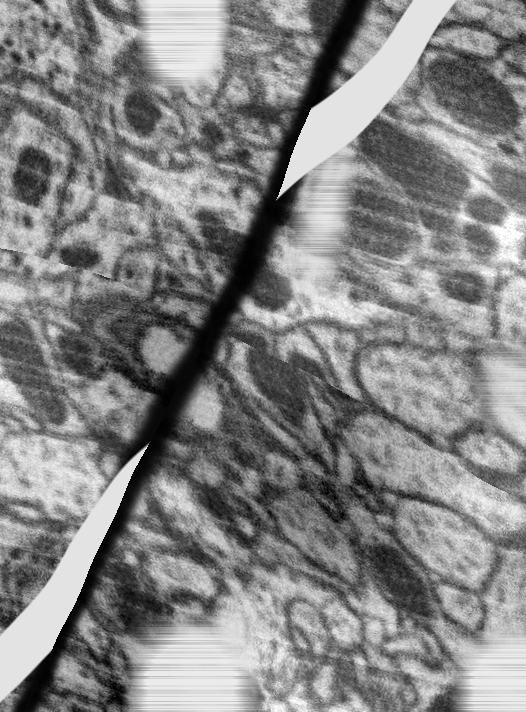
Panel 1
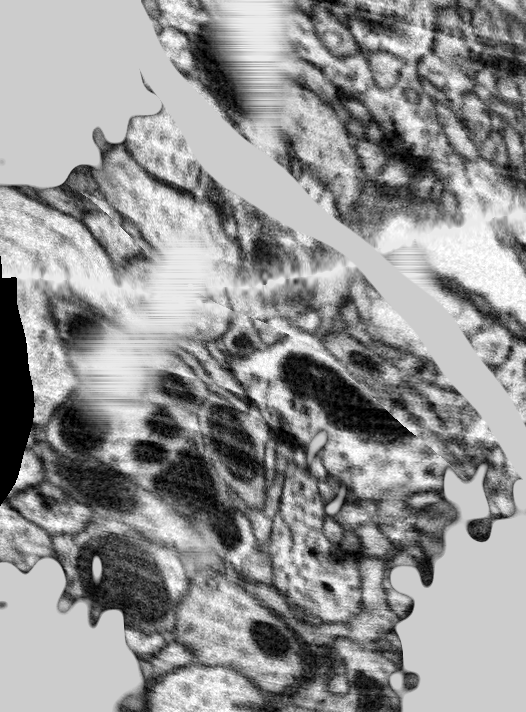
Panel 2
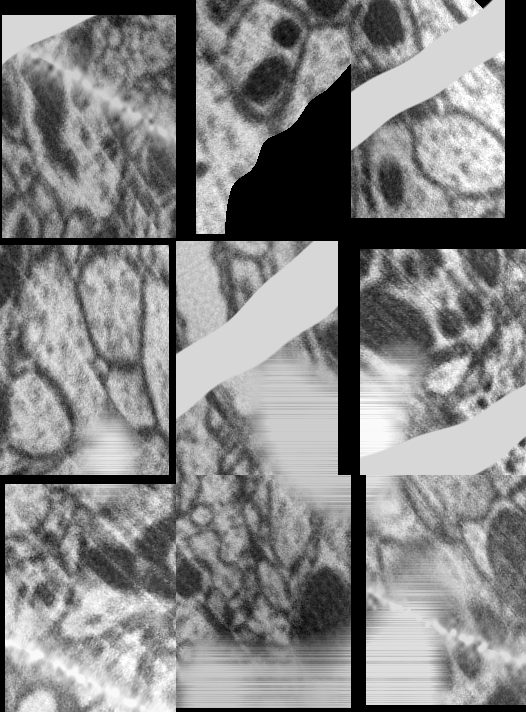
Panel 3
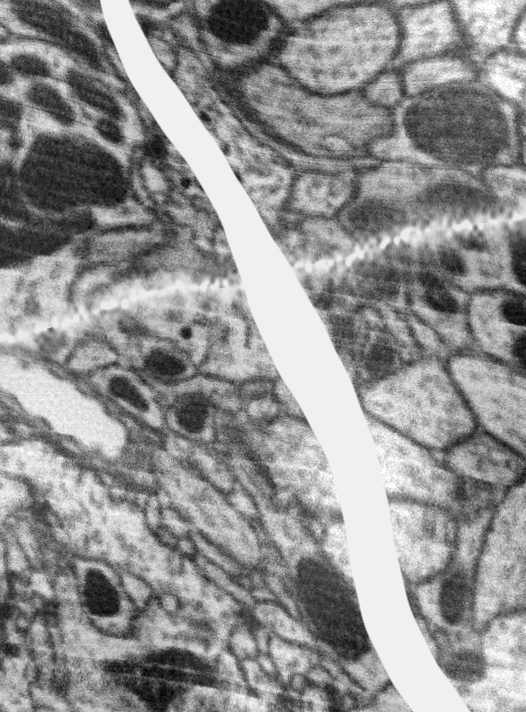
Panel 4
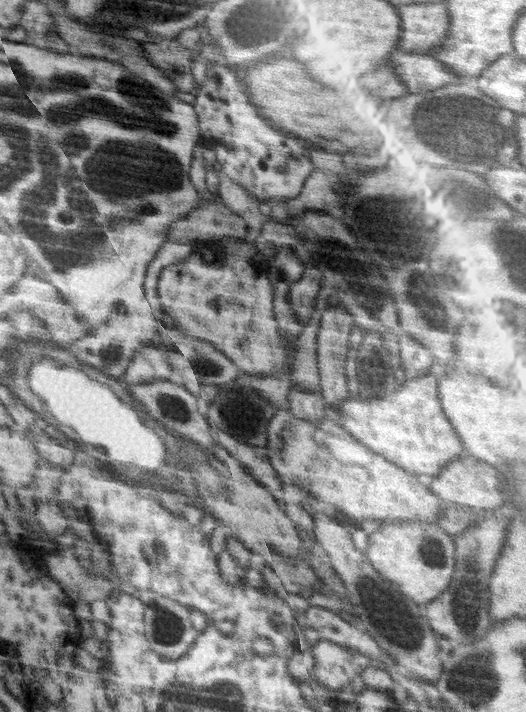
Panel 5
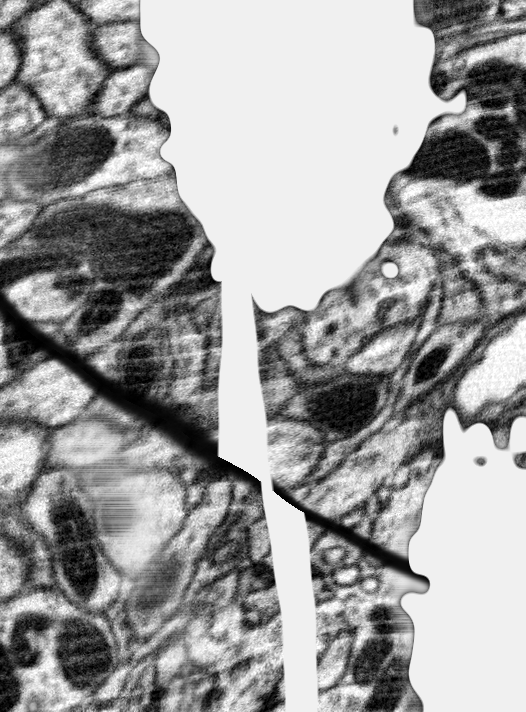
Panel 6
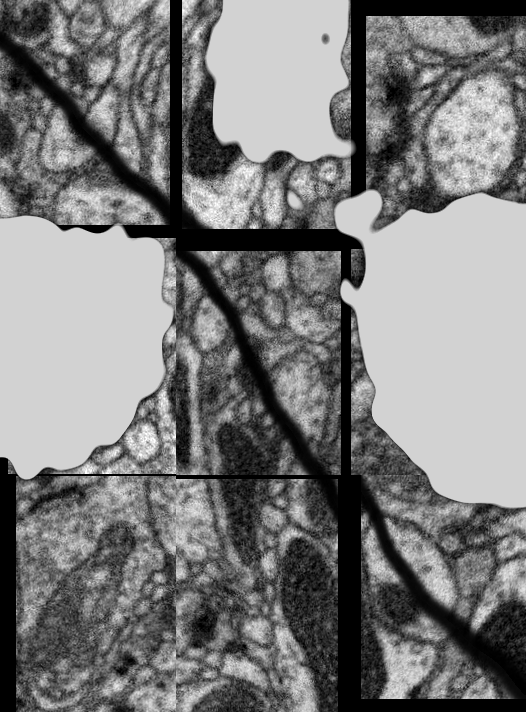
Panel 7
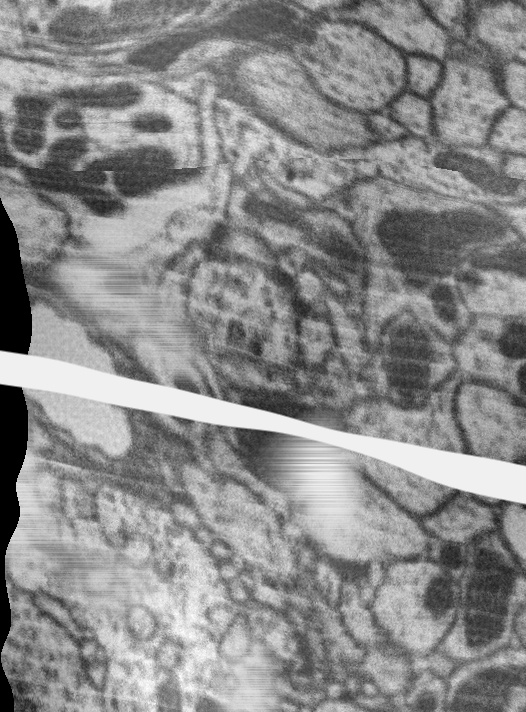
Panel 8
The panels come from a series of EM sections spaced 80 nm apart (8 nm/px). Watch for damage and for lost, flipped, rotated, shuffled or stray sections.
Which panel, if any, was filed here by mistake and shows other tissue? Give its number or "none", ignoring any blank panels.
7

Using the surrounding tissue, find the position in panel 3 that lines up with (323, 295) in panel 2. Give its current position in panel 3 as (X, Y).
(10, 199)

